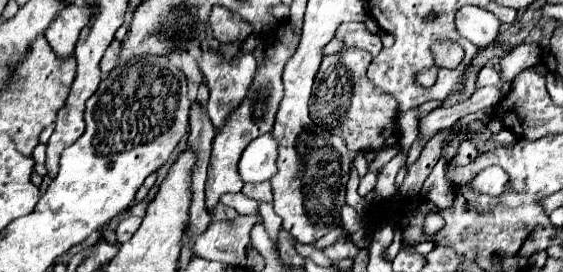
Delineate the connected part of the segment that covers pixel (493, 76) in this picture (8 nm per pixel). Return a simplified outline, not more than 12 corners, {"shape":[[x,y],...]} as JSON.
{"shape":[[484,66],[478,74],[476,88],[496,86],[505,96],[512,82],[502,82],[498,72]]}

